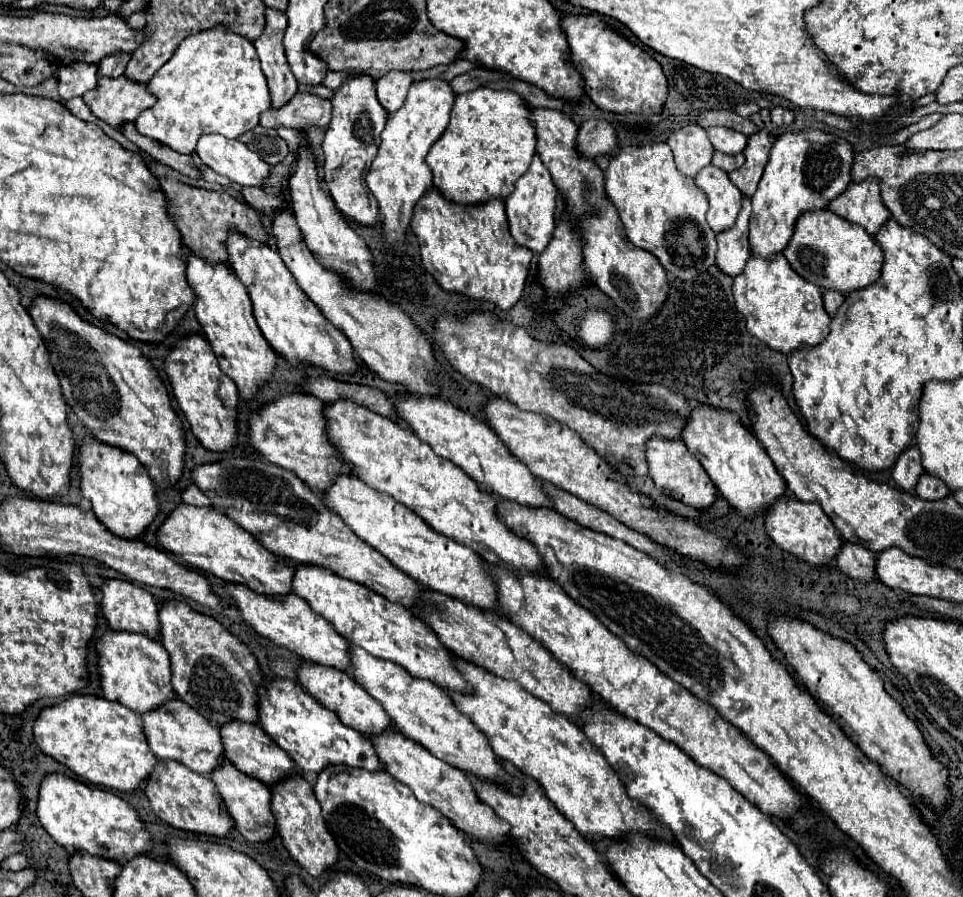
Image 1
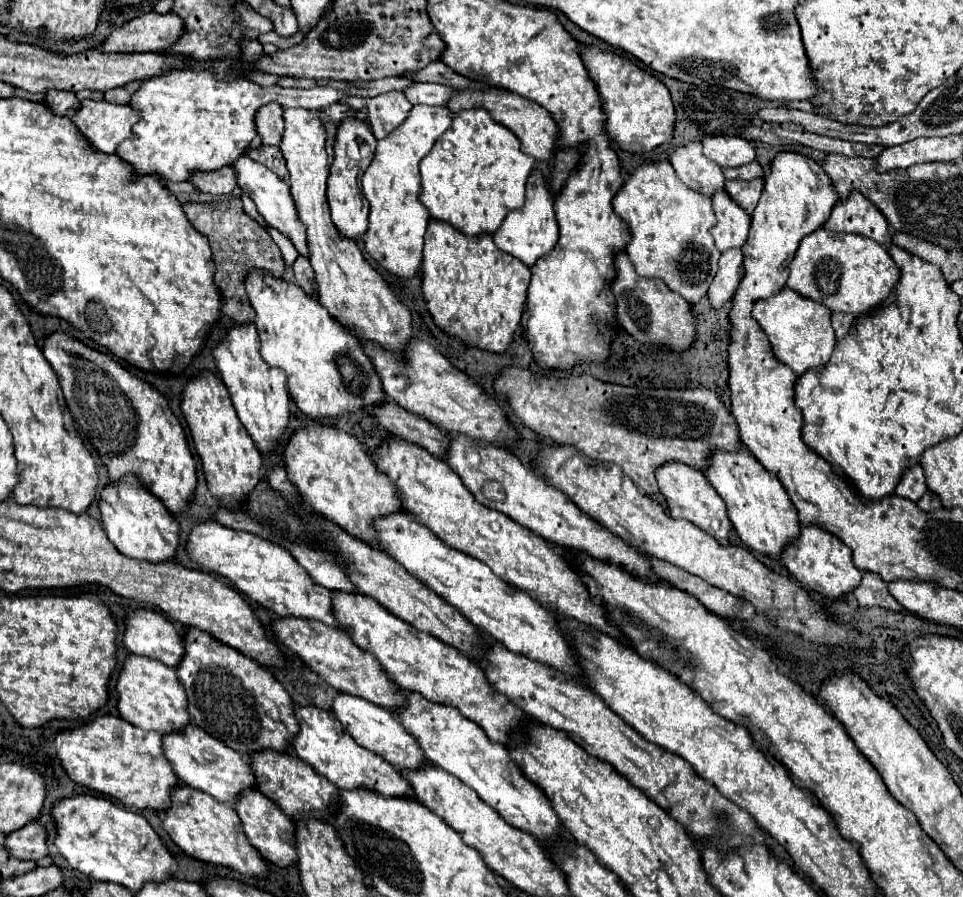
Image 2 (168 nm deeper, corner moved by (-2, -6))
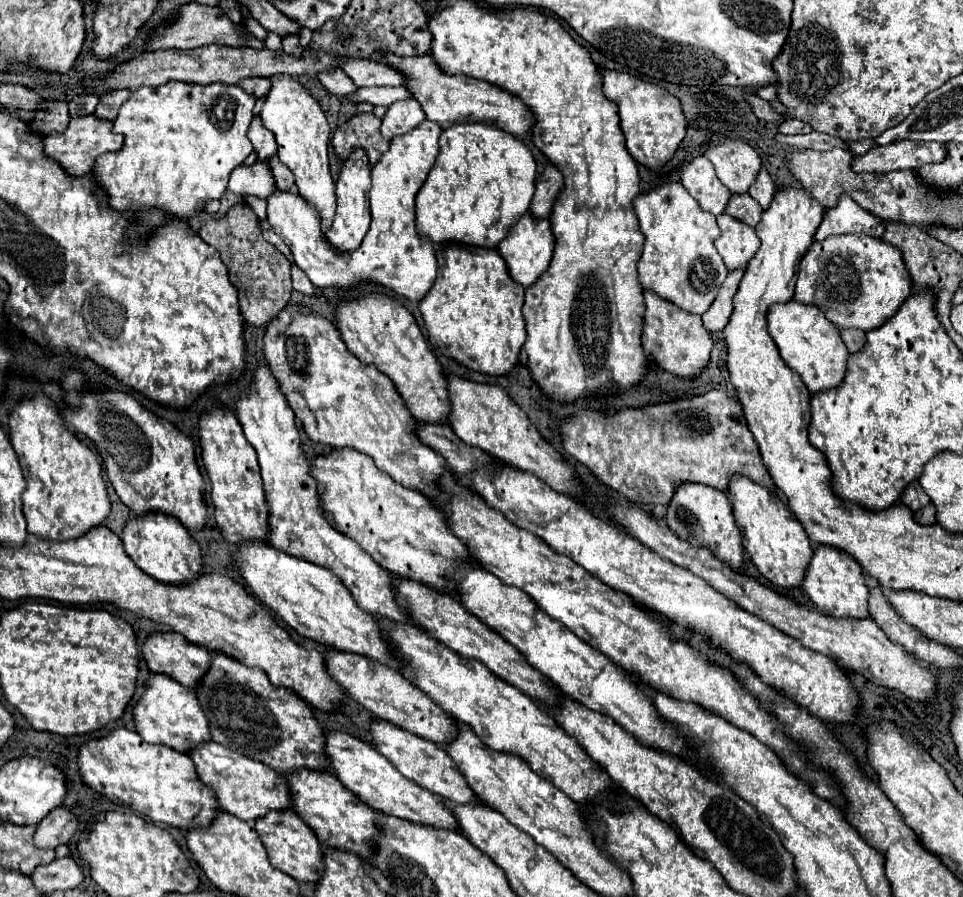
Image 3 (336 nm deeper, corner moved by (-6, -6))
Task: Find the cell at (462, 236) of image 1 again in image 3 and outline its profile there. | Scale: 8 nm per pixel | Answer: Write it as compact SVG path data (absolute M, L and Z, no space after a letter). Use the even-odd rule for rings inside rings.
M447 244L437 250L437 258L441 264L435 286L419 304L429 342L469 370L489 376L509 374L525 342L521 316L525 288L509 276L497 250L481 248L481 254L475 254L467 246Z

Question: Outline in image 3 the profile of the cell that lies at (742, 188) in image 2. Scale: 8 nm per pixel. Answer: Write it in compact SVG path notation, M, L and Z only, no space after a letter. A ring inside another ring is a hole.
M743 194L743 196L731 196L727 208L725 208L725 214L737 218L739 222L743 224L749 224L749 226L757 226L757 222L761 220L761 206L755 204L755 200L749 196L749 194Z

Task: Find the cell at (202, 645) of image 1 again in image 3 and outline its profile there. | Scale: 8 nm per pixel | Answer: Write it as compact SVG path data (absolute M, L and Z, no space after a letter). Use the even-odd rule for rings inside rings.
M213 654L211 668L195 692L209 724L213 724L209 730L215 742L251 760L259 760L279 774L291 774L299 768L329 770L327 756L323 756L323 730L313 710L293 690L273 686L263 670L249 668L223 654Z

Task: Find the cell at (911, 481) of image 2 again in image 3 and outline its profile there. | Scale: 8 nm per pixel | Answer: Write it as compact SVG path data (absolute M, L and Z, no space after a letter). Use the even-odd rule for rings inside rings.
M915 480L915 482L911 482L907 488L905 488L905 492L903 492L903 498L901 498L901 502L909 508L909 510L913 510L913 512L917 512L919 508L923 508L923 506L927 506L931 500L929 500L929 496L923 492L923 488L921 488L921 484Z

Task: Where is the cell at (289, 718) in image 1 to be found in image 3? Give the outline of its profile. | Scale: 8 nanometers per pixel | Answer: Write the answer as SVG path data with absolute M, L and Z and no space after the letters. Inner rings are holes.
M333 732L333 734L327 734L325 752L331 762L331 772L337 776L337 780L345 788L349 788L355 796L359 796L359 800L369 804L371 808L375 808L383 814L389 814L389 816L397 816L401 820L415 822L415 824L433 826L437 830L459 832L457 818L455 818L453 810L443 802L443 798L439 798L437 794L431 794L429 790L421 788L419 784L415 784L409 778L405 778L403 774L399 774L399 770L395 770L391 766L391 762L387 762L369 744L357 740L349 734Z

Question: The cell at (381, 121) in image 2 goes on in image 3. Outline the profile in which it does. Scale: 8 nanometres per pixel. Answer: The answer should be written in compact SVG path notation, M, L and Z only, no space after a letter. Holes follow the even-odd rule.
M413 98L397 100L387 108L387 114L381 124L381 134L385 138L395 138L411 132L425 120L425 112L419 108L419 102Z

